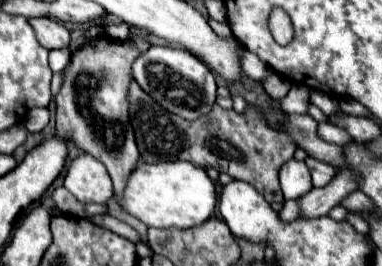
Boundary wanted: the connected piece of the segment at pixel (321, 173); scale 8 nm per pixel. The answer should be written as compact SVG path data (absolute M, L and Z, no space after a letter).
M305 158L305 164L307 168L311 170L311 178L313 178L313 186L327 186L333 176L335 176L335 168L329 166L329 164L323 164L319 160L313 160L313 158Z

